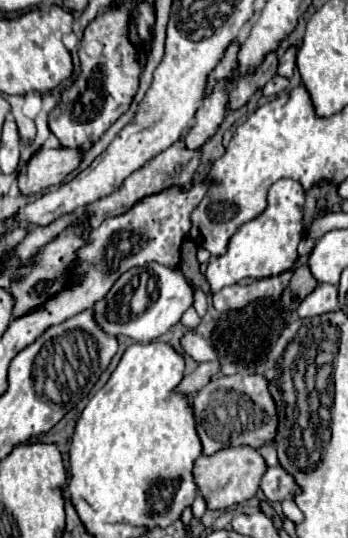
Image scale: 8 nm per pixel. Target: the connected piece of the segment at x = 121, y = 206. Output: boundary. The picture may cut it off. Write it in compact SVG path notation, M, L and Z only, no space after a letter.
M178 141L176 145L168 147L164 153L156 155L150 163L146 163L142 169L138 169L136 173L132 173L124 185L120 189L116 189L114 193L110 193L108 197L88 205L86 209L96 209L96 217L92 217L92 227L96 229L104 219L108 217L118 217L124 215L132 209L132 205L136 205L138 201L142 201L148 195L156 195L166 191L168 187L180 187L186 189L192 183L192 173L196 171L196 167L200 165L200 151L188 151L184 149L184 141Z

